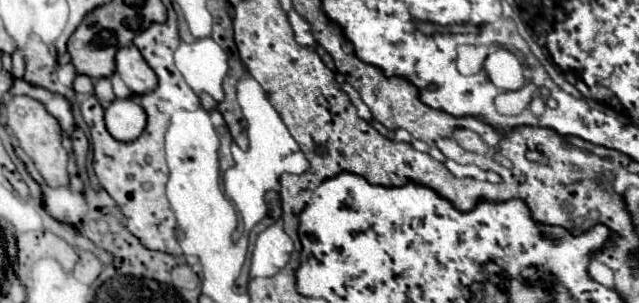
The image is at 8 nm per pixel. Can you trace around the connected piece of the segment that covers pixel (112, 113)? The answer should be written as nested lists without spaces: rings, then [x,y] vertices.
[[[115,99],[105,109],[105,125],[113,139],[121,143],[135,141],[147,123],[145,111],[131,99]]]

